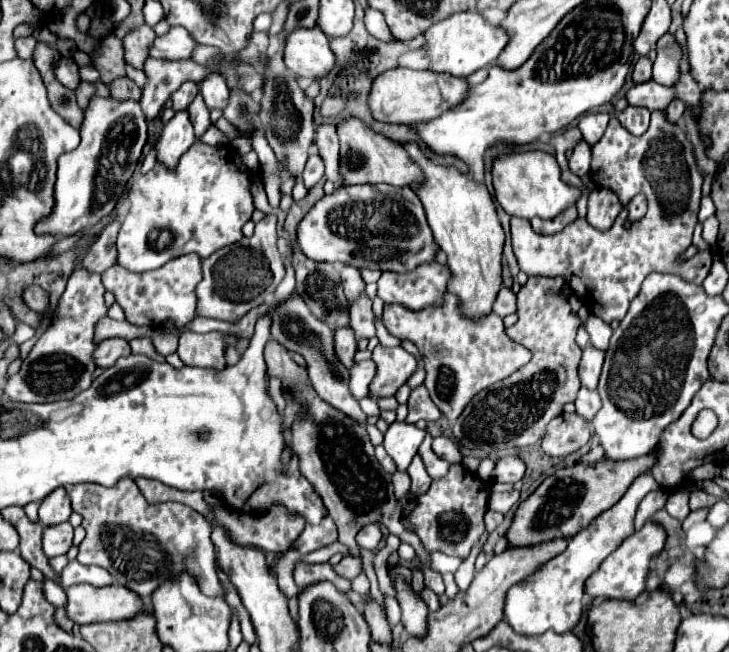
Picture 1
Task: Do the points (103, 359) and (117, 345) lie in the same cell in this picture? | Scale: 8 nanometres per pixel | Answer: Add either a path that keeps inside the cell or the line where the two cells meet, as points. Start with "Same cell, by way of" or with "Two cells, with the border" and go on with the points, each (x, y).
Same cell, by way of (108, 361)

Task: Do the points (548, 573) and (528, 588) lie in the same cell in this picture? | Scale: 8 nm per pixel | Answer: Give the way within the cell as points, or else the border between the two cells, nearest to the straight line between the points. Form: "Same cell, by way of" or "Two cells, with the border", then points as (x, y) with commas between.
Same cell, by way of (536, 578)

